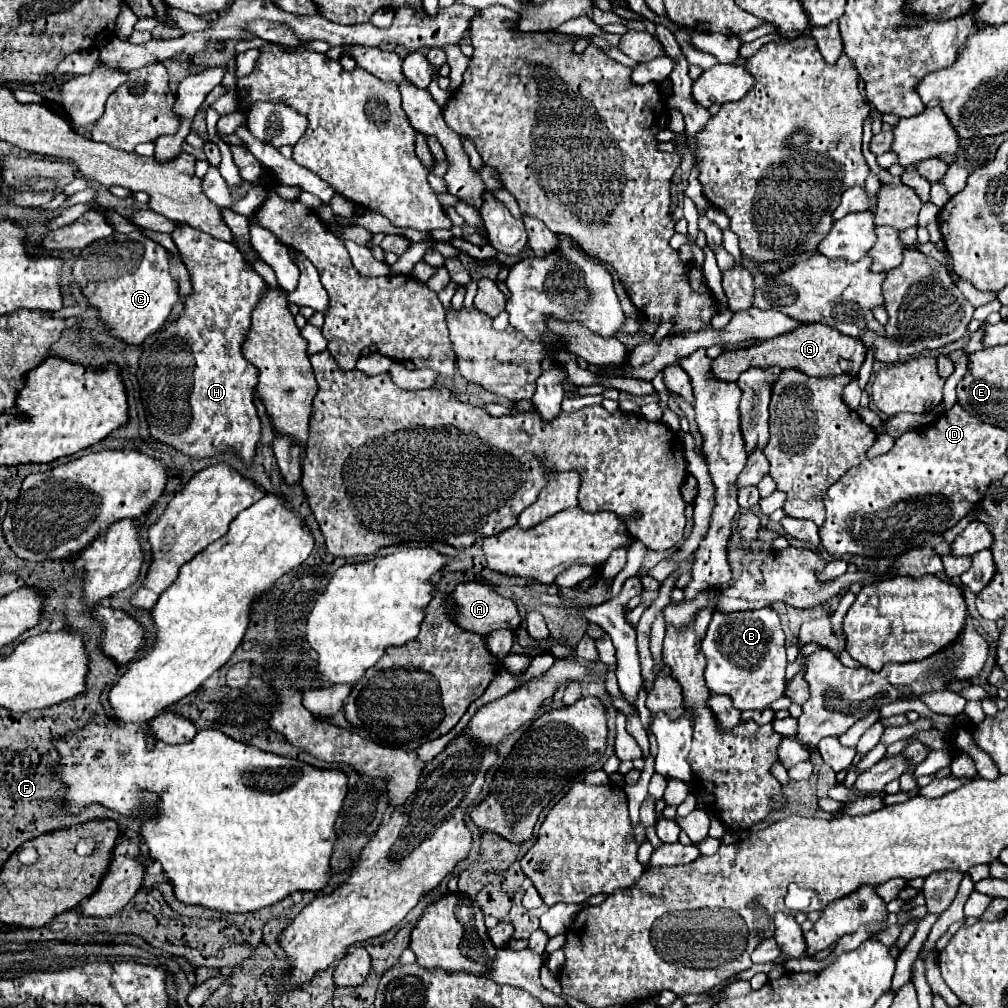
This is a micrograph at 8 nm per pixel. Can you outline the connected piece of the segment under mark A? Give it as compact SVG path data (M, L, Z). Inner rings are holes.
M480 582L458 584L452 598L458 604L456 622L468 632L488 636L498 628L516 630L522 622L514 600L500 596L496 590Z

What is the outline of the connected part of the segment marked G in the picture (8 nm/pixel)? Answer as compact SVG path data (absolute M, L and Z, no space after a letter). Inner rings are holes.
M812 322L812 324L800 324L800 328L786 332L784 336L764 340L756 346L720 354L716 360L712 360L712 376L716 380L734 382L734 380L738 380L738 376L744 370L748 370L752 366L762 366L762 368L780 366L780 368L794 368L808 376L818 376L818 378L840 376L840 374L848 374L848 376L856 378L860 372L860 366L864 362L864 352L866 352L866 348L864 348L864 344L860 344L858 338L844 336L822 322Z

